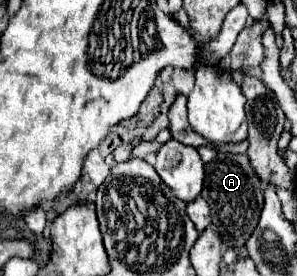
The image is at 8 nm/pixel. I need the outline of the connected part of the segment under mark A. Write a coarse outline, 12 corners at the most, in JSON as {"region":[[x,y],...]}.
{"region":[[219,152],[201,196],[211,226],[245,246],[263,208],[263,186],[245,154]]}

